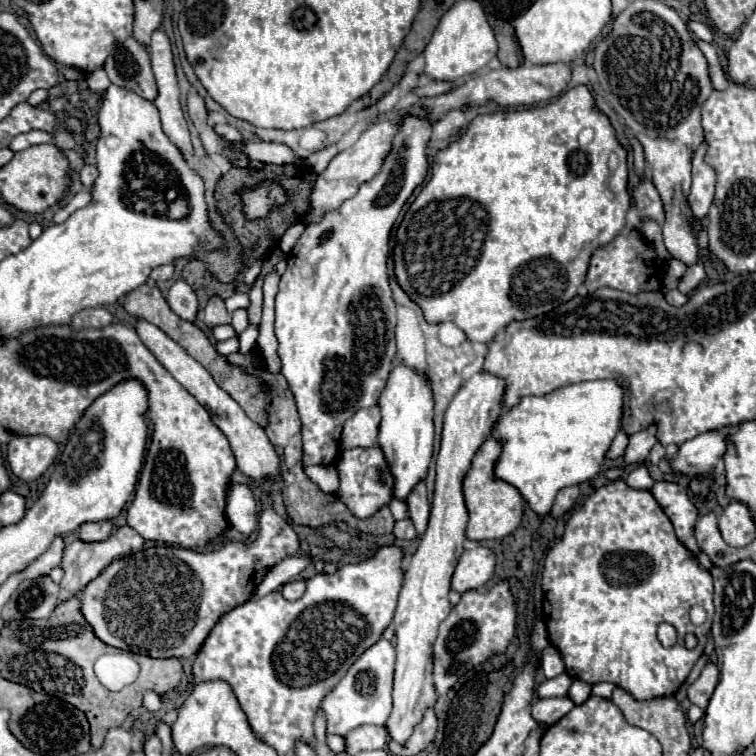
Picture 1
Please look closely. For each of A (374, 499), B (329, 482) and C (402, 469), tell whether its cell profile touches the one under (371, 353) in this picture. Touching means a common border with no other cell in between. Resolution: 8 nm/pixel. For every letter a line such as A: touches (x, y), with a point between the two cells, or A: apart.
A: touches (338, 458)
B: touches (320, 465)
C: touches (385, 383)

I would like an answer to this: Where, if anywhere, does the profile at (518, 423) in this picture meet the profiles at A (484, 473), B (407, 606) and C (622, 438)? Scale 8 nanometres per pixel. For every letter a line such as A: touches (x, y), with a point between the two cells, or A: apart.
A: touches (504, 479)
B: touches (496, 422)
C: touches (612, 442)

